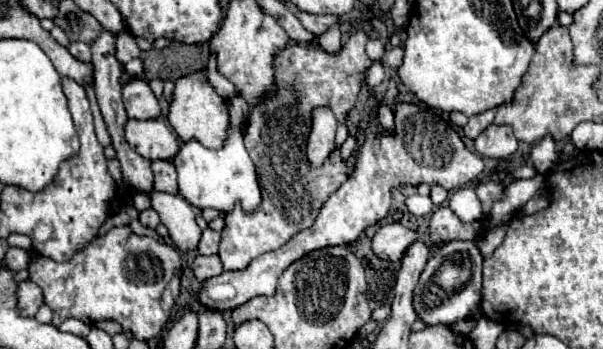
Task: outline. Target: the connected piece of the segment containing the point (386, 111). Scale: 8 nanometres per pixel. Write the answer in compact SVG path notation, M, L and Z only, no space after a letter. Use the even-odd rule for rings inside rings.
M380 103L380 105L378 105L378 121L380 121L380 125L382 125L384 129L394 131L394 129L392 129L392 125L394 125L394 115L392 115L392 109L390 109L386 103Z

